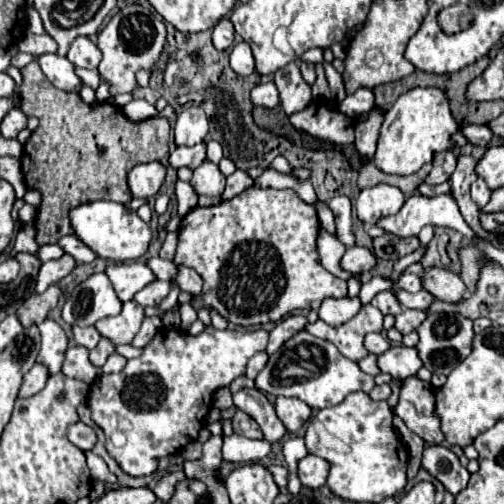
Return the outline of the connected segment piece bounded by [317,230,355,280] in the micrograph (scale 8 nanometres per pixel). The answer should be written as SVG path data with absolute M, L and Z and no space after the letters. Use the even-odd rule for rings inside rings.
M321 230L321 232L319 232L319 236L317 236L317 252L319 252L321 264L323 264L331 274L335 274L335 276L339 276L339 278L343 278L343 280L355 278L355 276L351 276L349 272L345 272L345 270L339 268L339 260L341 260L341 256L343 256L343 252L345 252L345 246L343 246L331 232L327 232L327 230Z

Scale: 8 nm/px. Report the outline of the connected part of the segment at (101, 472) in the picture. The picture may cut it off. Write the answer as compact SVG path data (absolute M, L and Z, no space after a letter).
M87 452L87 466L91 470L91 478L93 480L101 480L101 482L107 482L111 486L117 486L117 476L107 468L107 464L95 456L93 452Z

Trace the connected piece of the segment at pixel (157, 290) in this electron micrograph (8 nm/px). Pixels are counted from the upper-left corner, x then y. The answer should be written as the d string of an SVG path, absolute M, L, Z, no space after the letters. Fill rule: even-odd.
M153 280L145 288L141 288L133 296L133 300L139 302L141 306L159 306L161 300L169 294L169 290L171 290L171 284L169 282L165 282L165 280Z

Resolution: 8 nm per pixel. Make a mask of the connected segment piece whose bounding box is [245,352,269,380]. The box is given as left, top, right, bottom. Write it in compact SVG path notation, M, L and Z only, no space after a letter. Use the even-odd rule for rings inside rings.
M257 352L249 362L247 362L247 370L245 370L245 376L247 378L255 378L259 372L261 372L261 368L267 364L267 352Z

